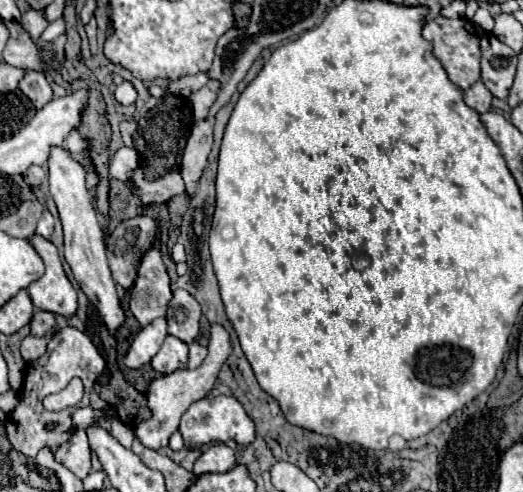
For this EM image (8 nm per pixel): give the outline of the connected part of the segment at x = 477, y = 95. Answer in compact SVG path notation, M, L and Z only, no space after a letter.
M479 81L479 83L475 83L471 89L465 91L465 103L467 103L469 107L473 107L475 111L479 111L479 113L487 113L487 111L491 111L493 95L491 95L491 91Z

